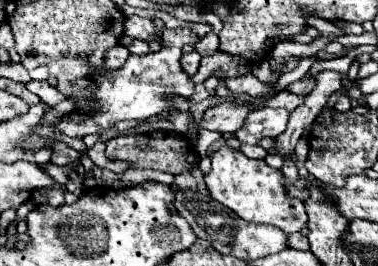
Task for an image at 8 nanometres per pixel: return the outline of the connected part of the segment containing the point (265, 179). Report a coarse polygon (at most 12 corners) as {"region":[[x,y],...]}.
{"region":[[219,145],[205,175],[215,201],[285,233],[307,223],[281,169]]}

